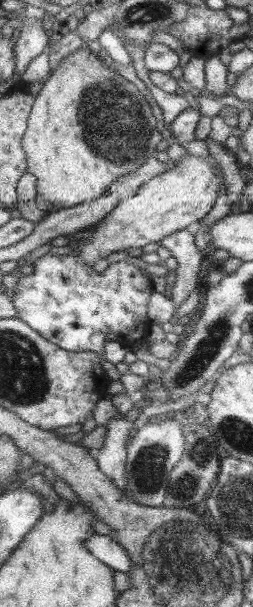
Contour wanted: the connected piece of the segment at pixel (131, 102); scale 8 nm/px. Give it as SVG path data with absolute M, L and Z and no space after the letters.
M81 44L77 51L51 71L27 118L22 146L27 160L26 171L36 180L36 200L52 205L55 211L97 199L116 178L155 157L156 144L162 141L156 131L156 121L144 95L118 71L107 68L93 46Z

